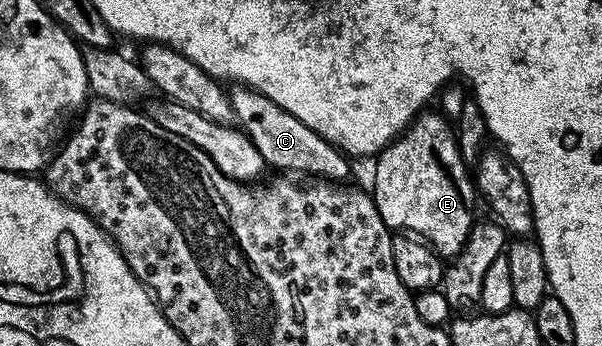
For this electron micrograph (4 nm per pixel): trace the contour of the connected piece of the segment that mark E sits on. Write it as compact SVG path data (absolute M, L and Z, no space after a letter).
M429 112L421 113L419 116L412 119L412 125L399 135L393 141L392 145L387 146L385 150L381 150L376 162L376 175L372 178L372 186L370 185L370 193L373 200L376 201L378 212L382 216L382 220L387 224L388 229L393 232L407 232L425 242L440 255L441 259L451 260L455 258L456 253L461 250L466 244L468 233L472 231L474 225L474 217L472 218L472 198L474 199L474 178L470 173L469 163L462 160L460 149L456 143L456 131L451 121L447 122L440 114L428 114Z

